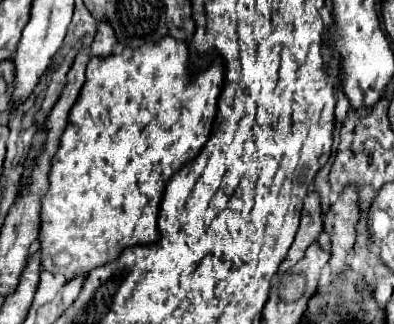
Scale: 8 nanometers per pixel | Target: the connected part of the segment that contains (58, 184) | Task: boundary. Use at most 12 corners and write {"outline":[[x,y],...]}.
{"outline":[[174,37],[92,57],[42,199],[42,269],[158,241],[224,85]]}

